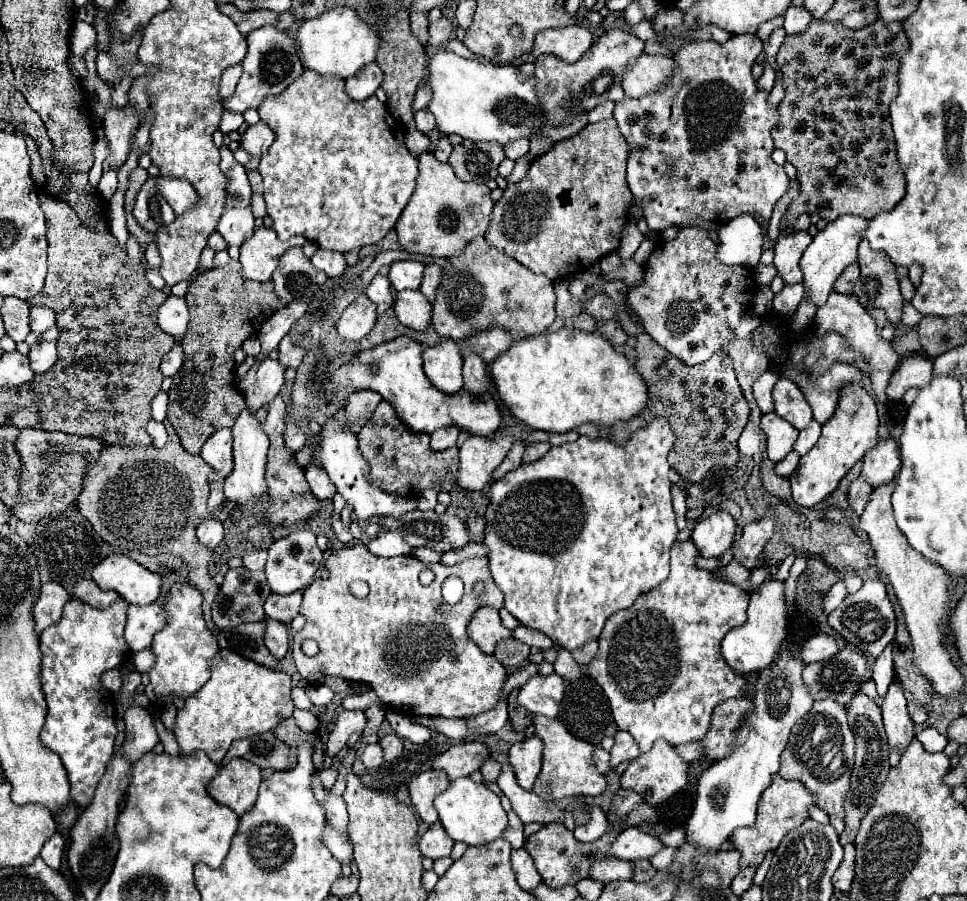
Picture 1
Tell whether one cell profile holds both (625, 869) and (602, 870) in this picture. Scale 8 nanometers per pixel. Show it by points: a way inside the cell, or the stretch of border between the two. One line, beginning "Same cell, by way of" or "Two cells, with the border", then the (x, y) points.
Same cell, by way of (613, 872)

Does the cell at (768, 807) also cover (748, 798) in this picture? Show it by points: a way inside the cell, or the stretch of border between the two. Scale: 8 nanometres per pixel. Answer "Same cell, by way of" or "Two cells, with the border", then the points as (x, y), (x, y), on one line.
Two cells, with the border (729, 840), (737, 828), (754, 825), (756, 808), (760, 802), (760, 797), (770, 786), (772, 777), (779, 773)

